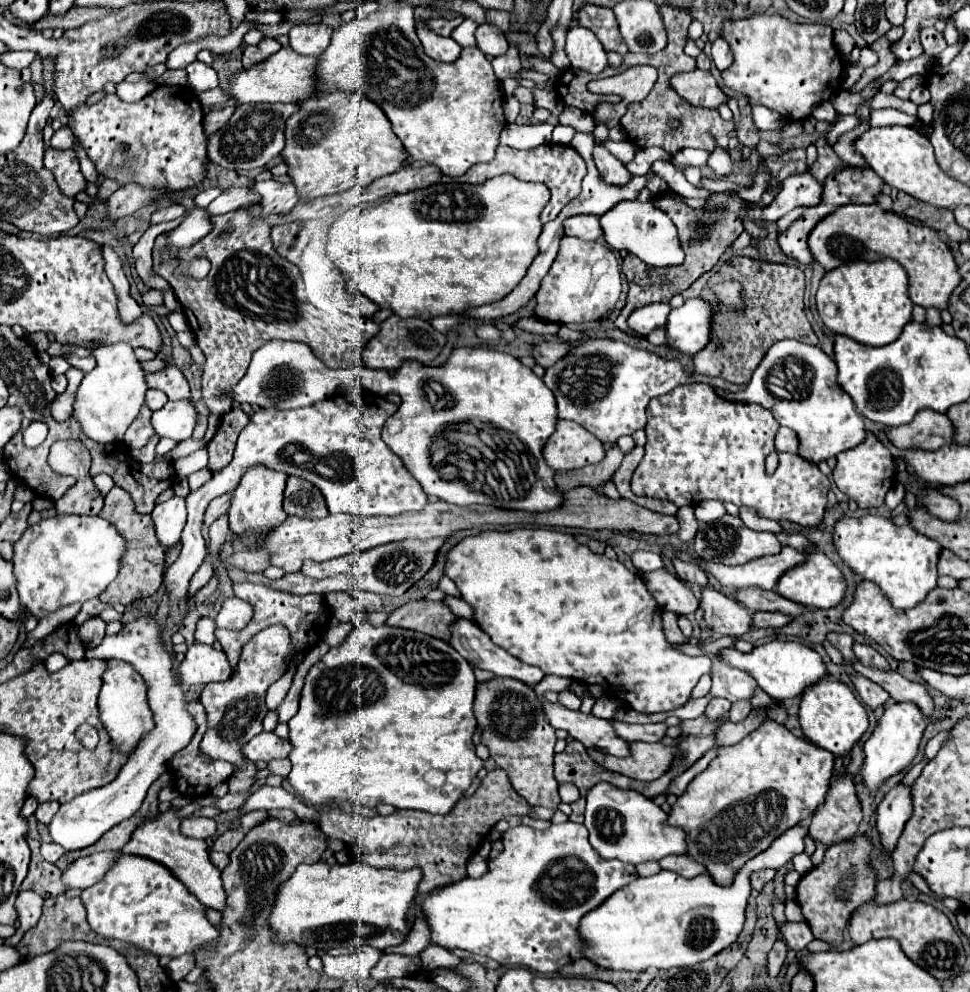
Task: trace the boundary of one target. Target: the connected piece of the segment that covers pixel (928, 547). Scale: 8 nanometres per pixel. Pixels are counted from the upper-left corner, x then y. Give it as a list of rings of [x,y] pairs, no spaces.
[[[879,515],[843,517],[835,525],[835,545],[841,559],[863,579],[877,583],[895,607],[915,607],[937,587],[937,561],[943,547],[909,525],[899,527]]]

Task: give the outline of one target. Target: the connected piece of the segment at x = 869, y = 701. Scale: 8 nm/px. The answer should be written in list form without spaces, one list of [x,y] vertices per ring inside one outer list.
[[[851,675],[851,683],[855,685],[859,697],[863,699],[865,705],[869,705],[871,709],[879,707],[879,705],[885,705],[887,703],[887,691],[881,689],[879,685],[875,685],[873,681],[869,681],[867,677],[863,675]]]

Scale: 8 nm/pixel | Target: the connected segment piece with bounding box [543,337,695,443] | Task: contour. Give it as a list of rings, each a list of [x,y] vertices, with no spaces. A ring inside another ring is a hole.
[[[593,337],[573,349],[555,365],[545,371],[545,385],[553,391],[557,399],[557,417],[579,423],[589,429],[601,443],[617,443],[623,435],[633,435],[639,429],[645,429],[645,409],[653,397],[665,395],[679,385],[695,383],[693,373],[687,373],[685,367],[677,359],[665,359],[651,351],[627,345],[623,341],[615,341],[609,337]]]

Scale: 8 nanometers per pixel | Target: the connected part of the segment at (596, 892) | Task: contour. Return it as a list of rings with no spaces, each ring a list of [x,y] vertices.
[[[573,821],[559,825],[551,823],[543,831],[525,825],[513,827],[503,833],[503,845],[505,849],[495,859],[489,859],[485,875],[477,879],[465,877],[463,881],[429,893],[421,901],[421,911],[431,933],[431,945],[485,955],[503,967],[523,967],[543,975],[557,973],[559,967],[581,957],[583,941],[577,935],[579,919],[599,907],[617,889],[637,879],[637,871],[629,863],[599,857],[589,843],[585,825]]]

